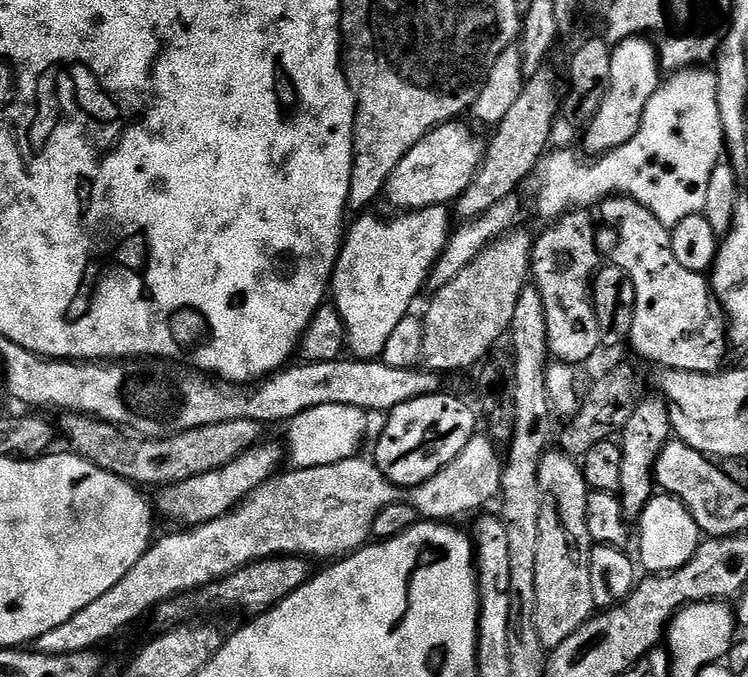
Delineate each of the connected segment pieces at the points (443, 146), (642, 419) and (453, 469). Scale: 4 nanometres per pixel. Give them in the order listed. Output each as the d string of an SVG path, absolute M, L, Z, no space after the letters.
M459 119L449 120L447 124L439 124L437 128L431 128L394 166L394 174L386 182L382 196L397 213L410 212L418 208L433 208L439 204L451 205L459 200L460 195L466 190L466 186L472 184L480 163L484 157L485 141L472 136L472 132L466 125L460 124Z
M644 398L640 401L634 414L627 419L627 423L618 433L618 443L622 450L620 463L620 509L624 511L625 521L636 522L643 512L643 508L650 502L656 487L656 473L654 471L658 462L658 454L673 439L672 423L668 413L668 405L663 399Z
M477 434L466 442L462 454L458 454L445 468L438 470L434 478L418 486L407 489L406 499L421 518L428 522L456 522L459 516L467 512L479 513L483 504L497 499L500 494L500 483L504 466L501 453L496 453L497 445L487 435Z

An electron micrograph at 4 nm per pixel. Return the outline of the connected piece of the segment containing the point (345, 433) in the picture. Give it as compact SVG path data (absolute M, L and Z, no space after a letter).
M330 404L314 406L310 410L302 410L292 420L287 421L288 440L286 439L286 456L291 467L313 468L314 466L334 466L334 462L349 460L361 450L364 431L368 428L369 413L358 406Z

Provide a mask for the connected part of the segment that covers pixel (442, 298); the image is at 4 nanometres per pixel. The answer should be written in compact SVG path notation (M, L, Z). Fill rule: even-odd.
M521 226L491 240L460 274L435 289L432 305L422 316L424 351L422 364L427 371L449 374L475 369L488 350L509 335L514 306L530 280L533 233ZM477 363L477 364L476 364ZM476 364L476 365L475 365Z

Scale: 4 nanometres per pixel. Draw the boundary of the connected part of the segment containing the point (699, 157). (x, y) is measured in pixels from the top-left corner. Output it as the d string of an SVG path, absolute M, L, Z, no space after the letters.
M708 66L683 68L681 72L671 73L661 83L657 92L651 95L650 100L646 103L645 112L642 114L641 124L638 126L637 133L625 145L618 146L610 152L605 152L599 158L593 159L591 161L593 162L592 165L584 164L585 157L583 155L580 155L581 157L575 156L572 152L555 152L555 150L552 150L544 155L534 173L534 181L536 180L536 212L544 219L544 222L552 222L563 216L565 212L588 210L591 209L591 204L592 207L599 205L601 200L613 194L619 194L621 196L629 196L631 200L637 200L642 206L646 206L646 210L650 210L650 214L654 214L654 218L658 218L658 222L674 226L678 222L682 222L682 218L698 216L703 213L704 207L706 206L706 182L710 178L714 166L721 163L725 152L722 114L718 114L718 78L716 77L716 73Z

